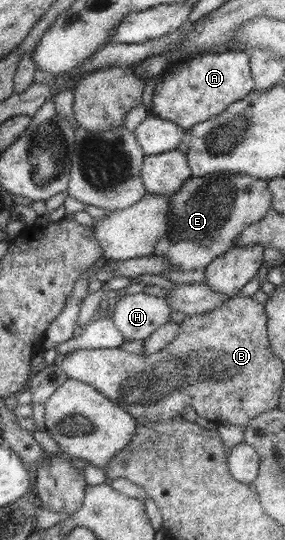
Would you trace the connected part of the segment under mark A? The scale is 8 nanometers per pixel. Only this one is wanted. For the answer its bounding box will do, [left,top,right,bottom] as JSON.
[150,49,255,130]

